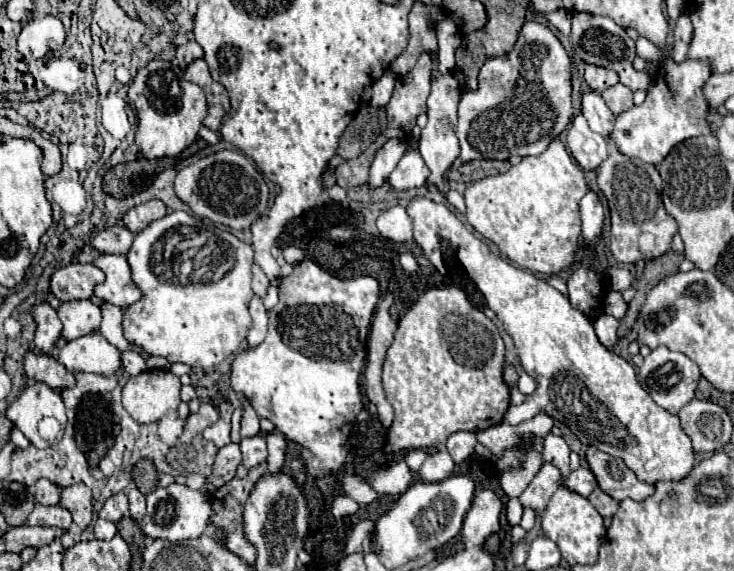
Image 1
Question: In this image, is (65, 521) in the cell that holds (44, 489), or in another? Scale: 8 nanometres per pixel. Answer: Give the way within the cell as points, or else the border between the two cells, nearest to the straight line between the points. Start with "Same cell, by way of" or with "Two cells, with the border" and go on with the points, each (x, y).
Two cells, with the border (35, 503), (40, 503), (40, 505), (45, 506), (54, 506), (59, 504)

